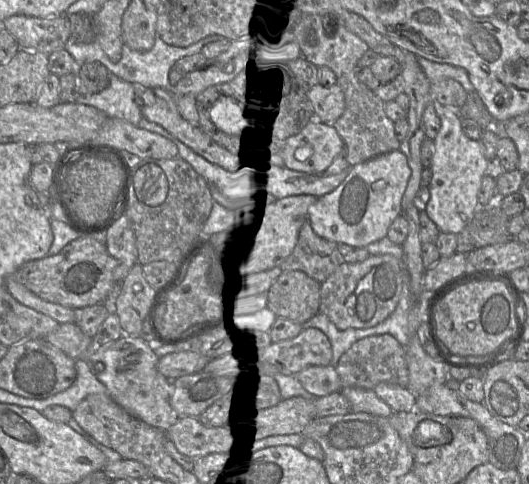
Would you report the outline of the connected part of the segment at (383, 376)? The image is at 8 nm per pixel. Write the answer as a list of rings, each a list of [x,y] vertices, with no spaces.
[[[387,333],[367,336],[353,343],[341,355],[335,369],[342,387],[373,389],[377,384],[387,382],[407,388],[409,380],[405,347]]]

